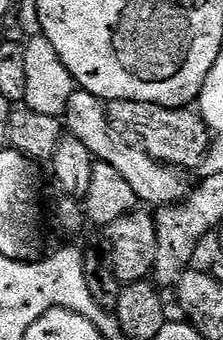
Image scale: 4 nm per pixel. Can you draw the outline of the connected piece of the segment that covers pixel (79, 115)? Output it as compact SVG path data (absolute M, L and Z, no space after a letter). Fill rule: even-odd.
M83 90L72 92L63 119L70 135L78 138L78 142L82 142L82 146L86 146L86 150L90 150L99 163L114 166L114 170L118 170L118 174L122 174L122 178L130 182L130 190L134 190L137 201L144 203L145 200L148 204L156 204L155 206L167 206L179 204L189 195L189 185L184 185L184 180L180 177L181 169L162 164L141 148L128 144L126 138L122 138L118 130L114 130L105 101L98 99L94 94Z

